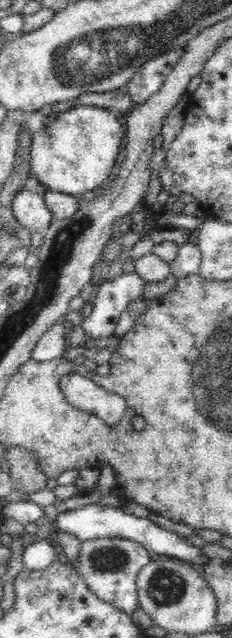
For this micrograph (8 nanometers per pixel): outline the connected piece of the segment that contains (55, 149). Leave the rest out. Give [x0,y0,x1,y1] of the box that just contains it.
[30,106,123,195]

